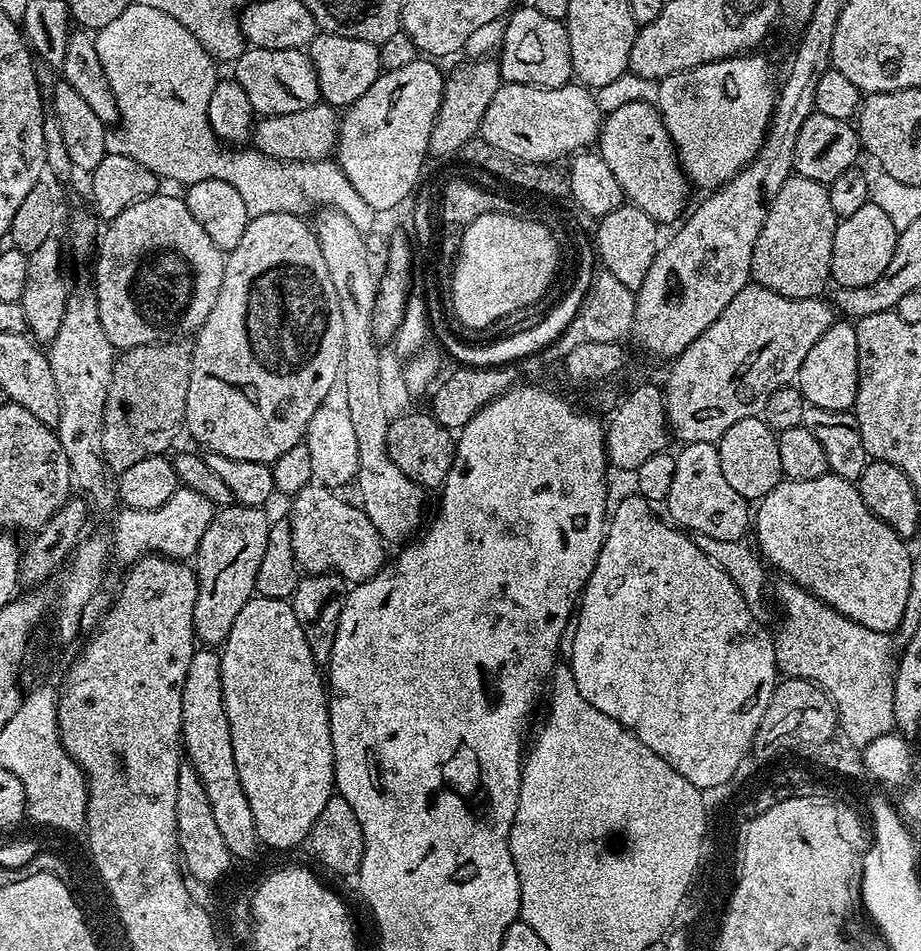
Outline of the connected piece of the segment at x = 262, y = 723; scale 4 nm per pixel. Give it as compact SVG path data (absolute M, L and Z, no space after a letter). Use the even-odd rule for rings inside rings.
M254 595L246 602L230 627L228 637L223 642L220 652L220 681L222 682L222 698L226 718L230 726L230 742L234 746L234 766L238 766L238 778L242 782L242 790L246 794L246 802L250 802L250 814L254 814L256 838L261 845L268 848L296 848L309 839L311 828L318 814L332 795L336 782L334 770L334 754L330 738L330 722L328 721L328 698L325 681L316 659L310 654L310 646L302 634L302 626L298 626L298 618L294 618L294 610L288 600L275 600L265 596Z

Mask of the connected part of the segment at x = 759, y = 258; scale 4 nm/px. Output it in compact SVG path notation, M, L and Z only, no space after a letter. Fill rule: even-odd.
M789 176L786 182L782 182L778 194L774 194L766 222L762 222L762 230L754 242L751 279L766 290L774 290L774 294L782 294L786 298L823 297L832 274L832 251L837 223L838 217L834 214L834 206L830 206L830 194L825 185L805 176Z

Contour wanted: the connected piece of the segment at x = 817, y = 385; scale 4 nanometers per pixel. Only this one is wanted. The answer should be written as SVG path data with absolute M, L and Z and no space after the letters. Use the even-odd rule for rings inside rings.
M837 319L814 346L810 346L810 354L806 354L806 362L802 362L798 387L801 396L808 404L818 406L822 410L849 411L855 405L858 394L858 338L856 325L847 319Z

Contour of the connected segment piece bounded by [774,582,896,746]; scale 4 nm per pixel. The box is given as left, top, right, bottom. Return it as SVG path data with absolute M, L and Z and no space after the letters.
M783 582L776 588L776 600L780 603L780 612L784 617L780 620L780 629L775 629L774 639L776 642L776 667L785 677L799 678L802 680L810 680L814 684L819 684L828 697L832 700L832 705L836 707L836 719L838 721L839 731L842 733L843 739L849 745L863 746L874 742L874 738L882 738L889 735L893 731L896 724L896 715L894 714L894 652L892 656L892 639L893 637L887 632L879 632L878 630L870 630L866 626L862 626L858 622L854 622L849 616L843 616L836 608L830 607L828 604L813 596L807 587L794 584L791 582Z

